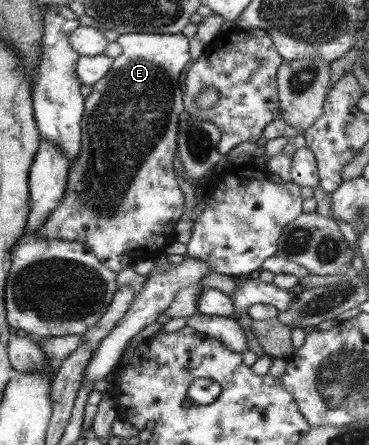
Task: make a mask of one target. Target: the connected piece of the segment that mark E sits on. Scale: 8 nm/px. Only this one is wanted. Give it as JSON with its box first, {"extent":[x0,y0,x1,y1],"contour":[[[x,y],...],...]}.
{"extent":[29,33,191,273],"contour":[[[124,33],[121,34],[116,42],[122,47],[123,52],[119,54],[119,57],[115,58],[115,60],[112,62],[111,70],[109,71],[109,74],[104,79],[101,79],[100,81],[97,81],[93,85],[93,91],[91,91],[91,95],[84,98],[84,115],[83,118],[81,118],[81,146],[79,149],[79,154],[77,154],[77,160],[73,162],[73,164],[70,165],[70,171],[67,176],[67,188],[65,188],[65,194],[63,195],[62,201],[59,203],[58,207],[55,207],[47,216],[47,220],[43,222],[43,225],[39,226],[37,230],[33,230],[33,233],[29,233],[32,235],[35,235],[35,237],[45,237],[45,239],[61,239],[62,241],[77,241],[77,243],[83,243],[85,247],[89,247],[93,253],[95,253],[95,257],[98,257],[98,259],[101,259],[111,271],[115,271],[115,273],[119,273],[121,269],[125,269],[125,267],[131,267],[135,261],[142,260],[142,259],[152,259],[156,260],[161,255],[164,254],[164,249],[169,245],[170,243],[173,243],[176,241],[175,233],[175,226],[177,225],[177,222],[184,211],[184,195],[181,187],[179,186],[179,183],[176,179],[177,172],[175,171],[173,167],[173,159],[176,155],[178,155],[178,136],[179,136],[179,116],[184,111],[184,104],[182,103],[182,90],[179,84],[179,77],[181,77],[181,72],[183,71],[184,67],[187,67],[187,63],[191,62],[191,55],[189,54],[189,43],[191,39],[187,38],[185,35],[181,34],[159,34],[159,33]]]}

